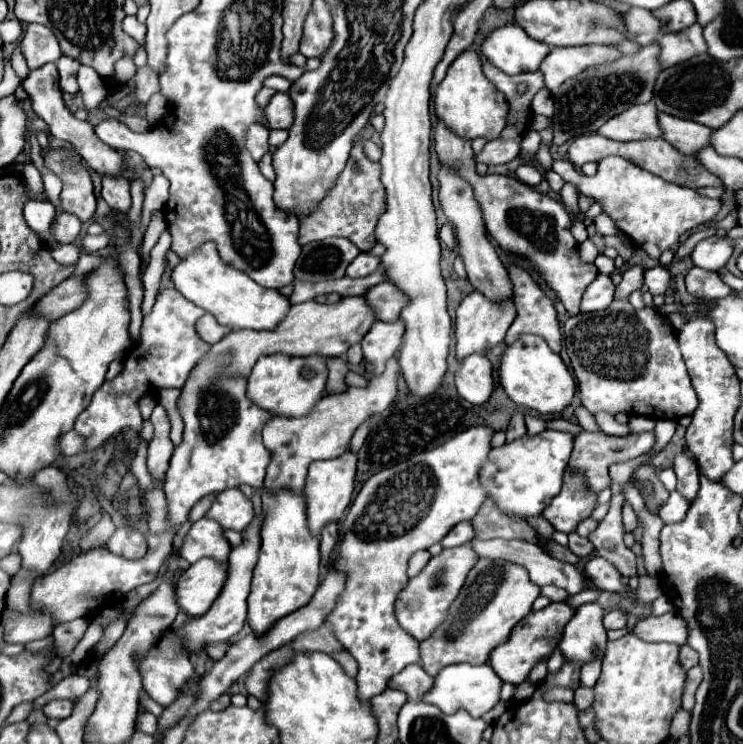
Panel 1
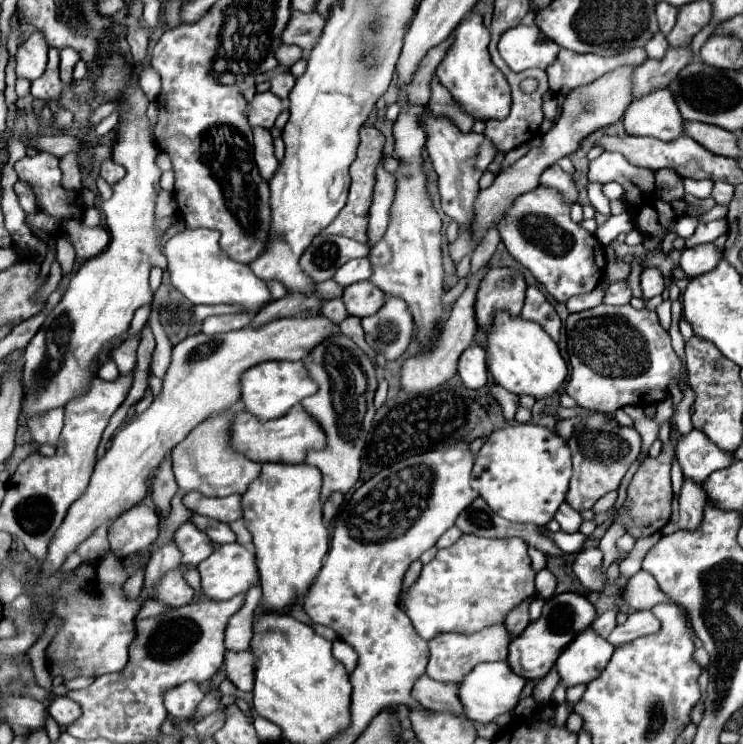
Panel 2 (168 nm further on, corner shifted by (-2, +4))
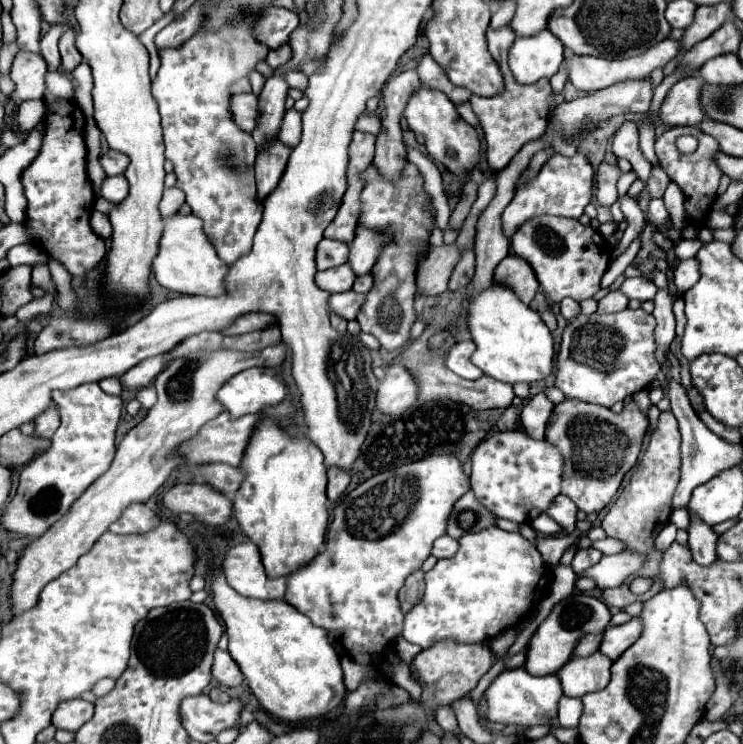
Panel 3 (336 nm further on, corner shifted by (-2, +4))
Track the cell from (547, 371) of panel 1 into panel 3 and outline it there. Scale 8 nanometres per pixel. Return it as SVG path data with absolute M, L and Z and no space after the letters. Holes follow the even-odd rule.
M491 285L467 303L469 329L477 345L473 353L473 363L489 377L517 385L517 383L537 383L547 379L555 369L555 349L551 331L545 327L541 317L523 305L519 297L501 285Z

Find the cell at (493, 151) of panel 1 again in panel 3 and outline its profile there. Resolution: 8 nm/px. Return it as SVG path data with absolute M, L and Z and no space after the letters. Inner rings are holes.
M421 87L411 99L405 109L405 119L415 133L423 133L425 137L425 149L433 161L443 163L451 175L459 181L465 181L469 171L479 163L481 159L481 143L477 131L461 119L457 113L455 105L441 93L441 91L431 91L427 87ZM453 151L453 157L447 153Z

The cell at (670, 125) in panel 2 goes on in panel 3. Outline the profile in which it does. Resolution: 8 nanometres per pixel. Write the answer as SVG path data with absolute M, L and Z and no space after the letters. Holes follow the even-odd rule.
M689 77L679 83L675 83L667 97L663 99L657 119L663 125L677 127L677 125L699 125L703 119L699 93L701 93L703 81L699 77Z

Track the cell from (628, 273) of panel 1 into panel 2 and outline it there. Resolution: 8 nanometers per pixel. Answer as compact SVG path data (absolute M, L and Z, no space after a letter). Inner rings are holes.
M617 281L613 283L607 291L605 291L605 305L627 305L631 301L631 289L627 287L625 281Z

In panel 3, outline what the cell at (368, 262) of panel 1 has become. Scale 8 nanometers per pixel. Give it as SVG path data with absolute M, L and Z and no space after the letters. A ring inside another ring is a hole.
M349 263L341 265L341 267L333 267L327 271L319 271L315 275L317 285L329 293L343 293L349 291L357 279L357 275L353 275L353 271L349 271Z

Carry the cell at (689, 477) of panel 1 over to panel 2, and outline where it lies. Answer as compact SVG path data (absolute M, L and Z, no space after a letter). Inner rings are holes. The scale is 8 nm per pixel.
M685 479L679 495L679 523L665 525L661 533L666 535L677 530L695 531L703 521L705 505L707 501L703 487Z

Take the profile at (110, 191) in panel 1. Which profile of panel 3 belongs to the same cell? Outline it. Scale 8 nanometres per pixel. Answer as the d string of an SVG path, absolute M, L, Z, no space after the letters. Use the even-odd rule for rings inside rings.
M107 151L101 155L99 159L103 171L107 177L113 177L113 175L123 175L125 173L125 167L129 165L129 157L123 155L123 153L117 153L117 151Z

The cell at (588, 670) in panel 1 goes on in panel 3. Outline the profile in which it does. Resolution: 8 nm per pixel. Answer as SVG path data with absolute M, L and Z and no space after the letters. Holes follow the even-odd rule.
M563 695L563 697L561 697L561 703L559 703L559 711L557 711L557 713L559 713L561 727L577 727L579 717L581 717L581 711L583 711L581 699Z

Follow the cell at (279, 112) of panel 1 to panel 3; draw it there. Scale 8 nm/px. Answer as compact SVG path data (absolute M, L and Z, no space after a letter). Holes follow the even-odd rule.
M245 93L245 95L233 95L231 99L231 111L235 123L243 131L253 131L259 121L259 107L257 107L257 95Z

